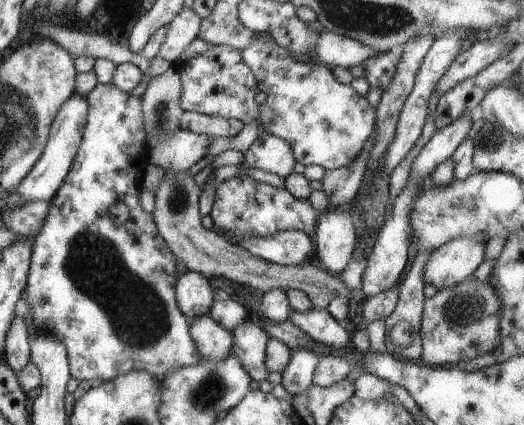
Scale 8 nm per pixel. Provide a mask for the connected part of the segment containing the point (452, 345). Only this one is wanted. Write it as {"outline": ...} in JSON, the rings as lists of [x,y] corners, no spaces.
{"outline":[[[472,277],[451,289],[439,290],[433,297],[424,301],[422,315],[421,359],[432,365],[457,365],[475,356],[492,352],[499,344],[499,320],[502,302],[496,289],[487,282]]]}

